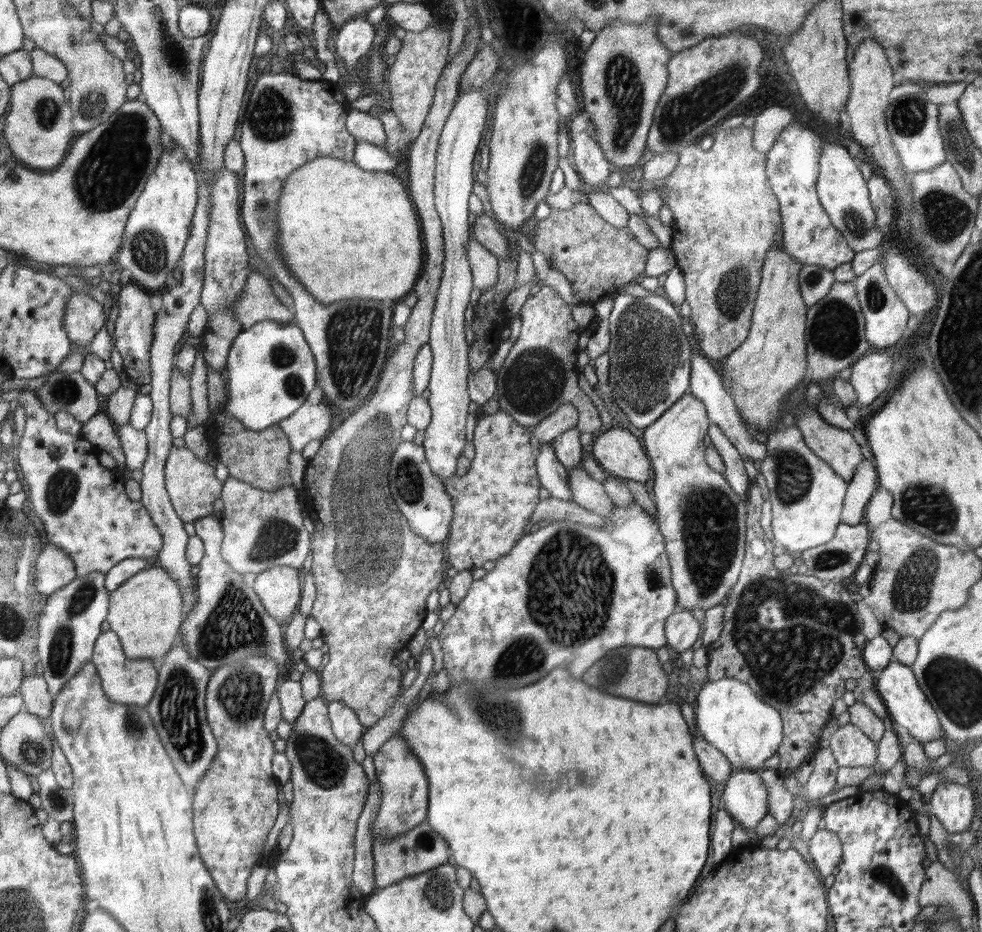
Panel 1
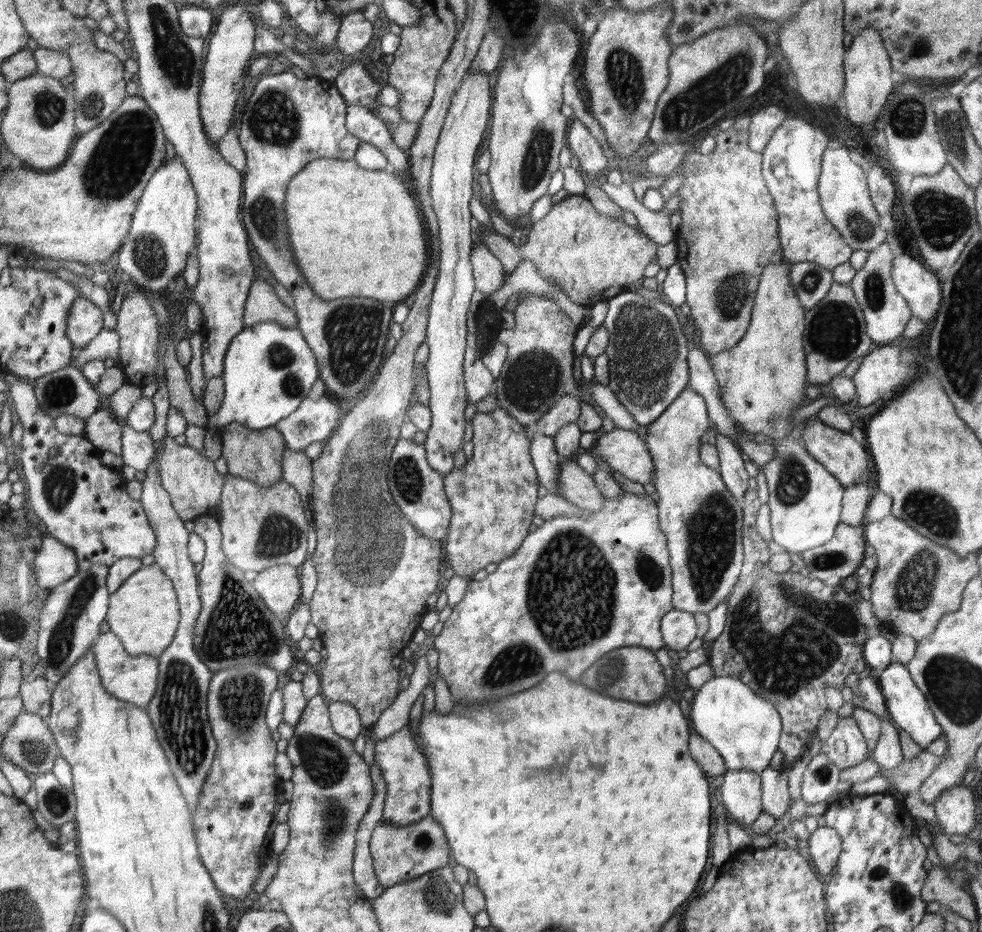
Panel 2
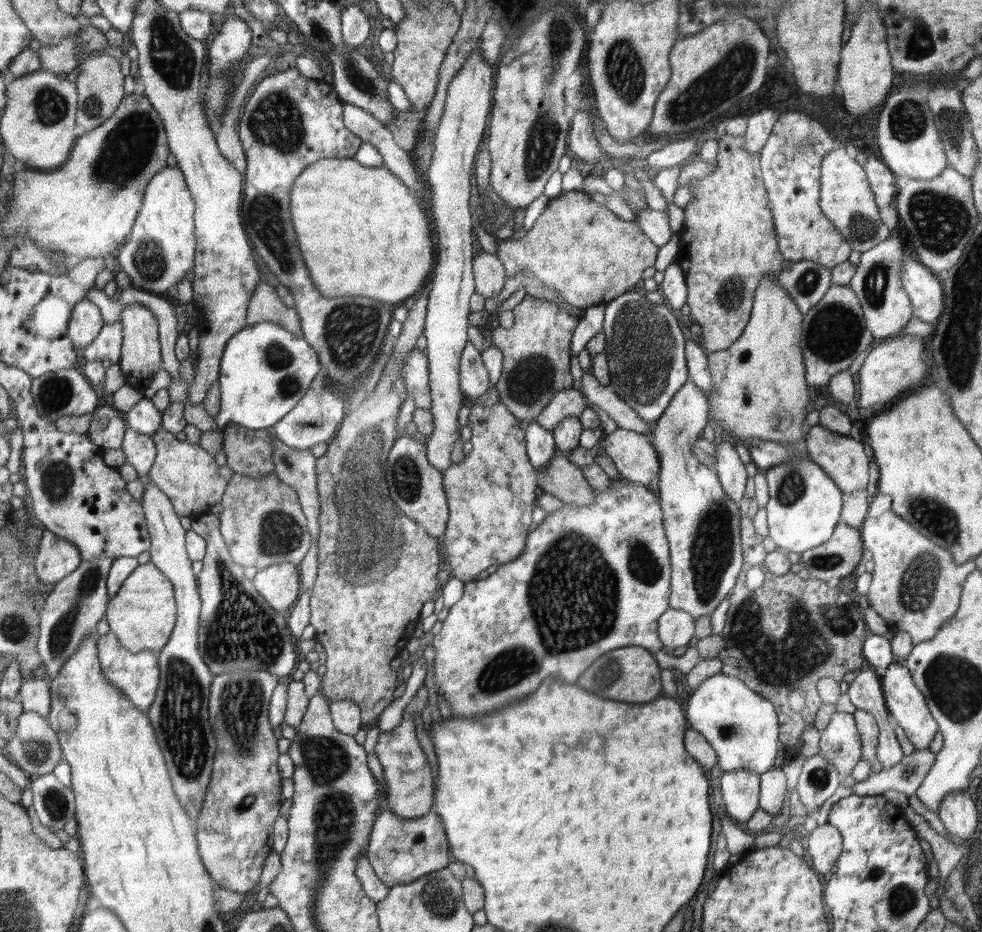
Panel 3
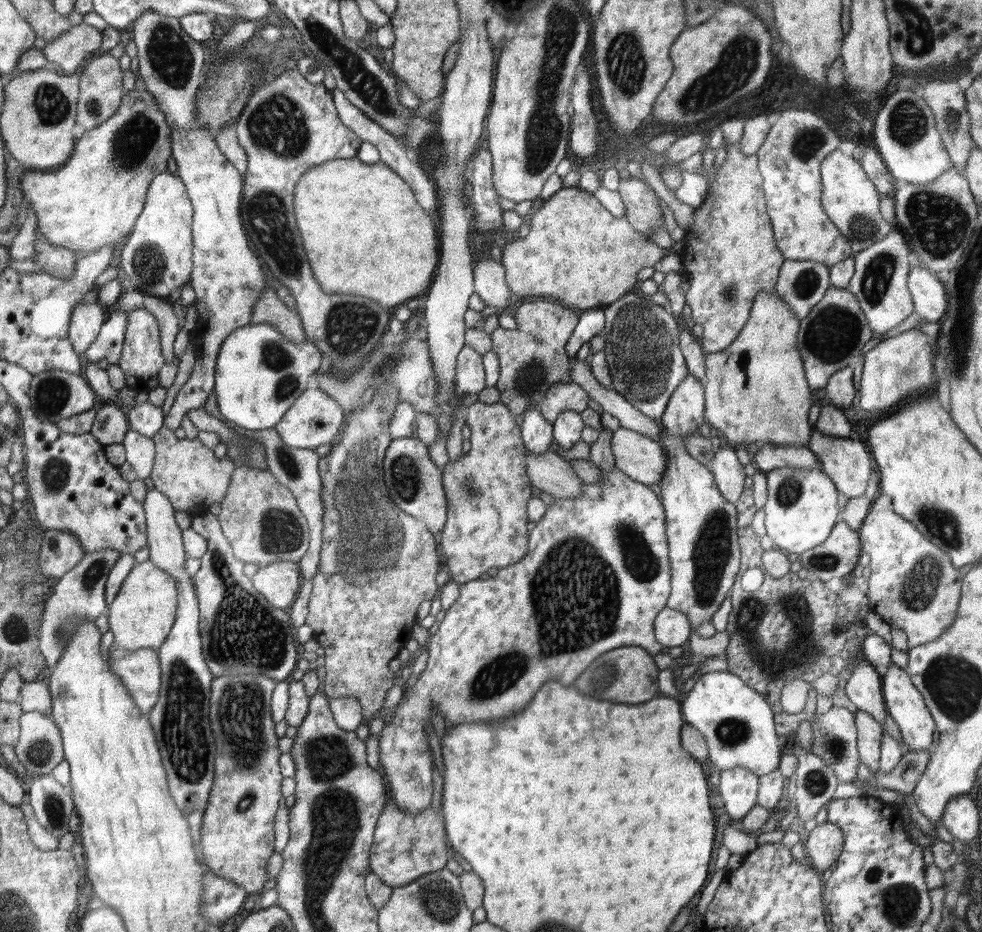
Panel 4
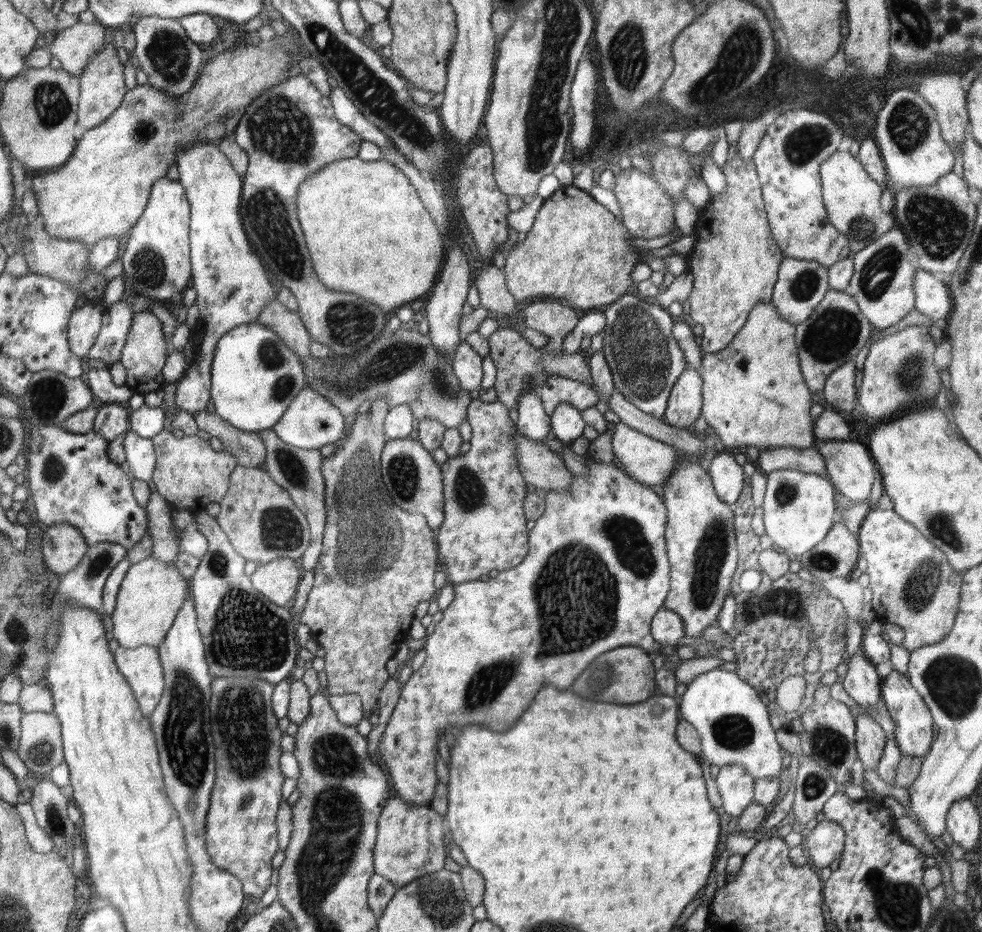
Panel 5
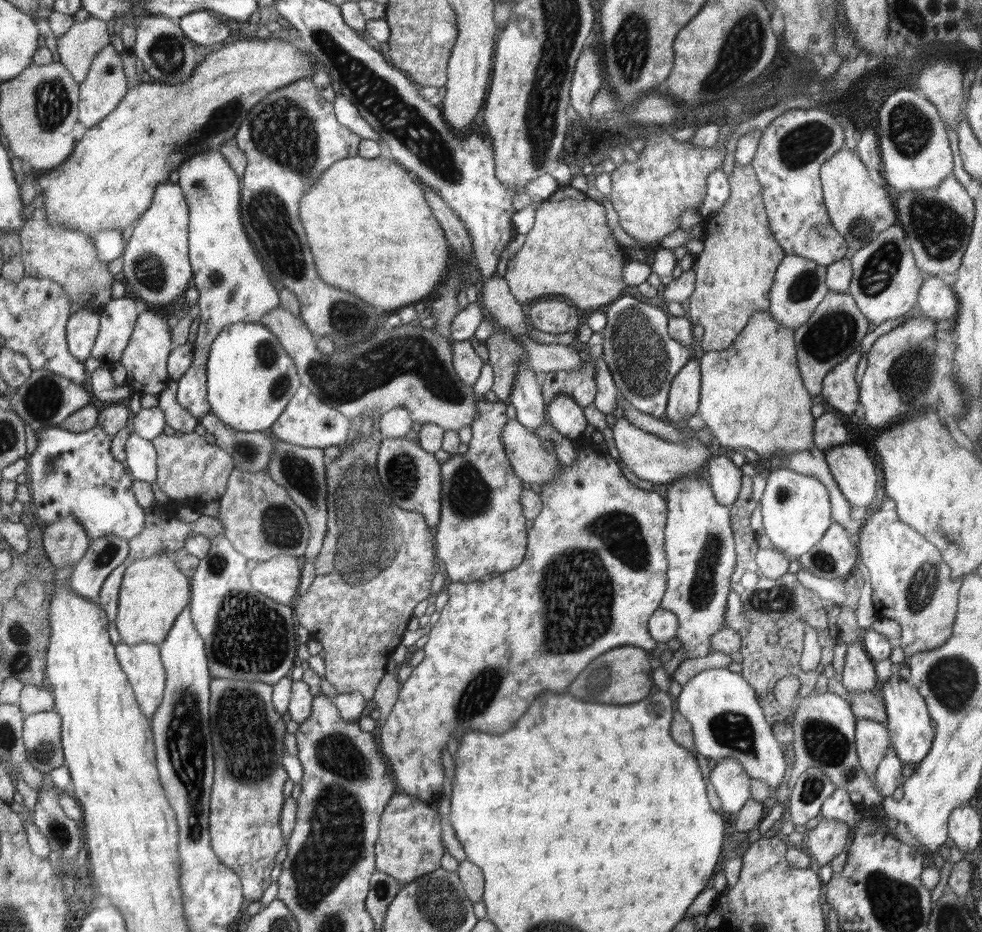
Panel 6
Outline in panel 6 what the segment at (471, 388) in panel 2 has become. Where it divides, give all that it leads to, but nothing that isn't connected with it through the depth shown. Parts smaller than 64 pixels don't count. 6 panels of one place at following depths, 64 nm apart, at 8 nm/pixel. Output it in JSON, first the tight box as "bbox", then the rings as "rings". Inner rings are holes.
{"bbox":[453,340,483,386],"rings":[[[469,340],[454,341],[453,343],[453,368],[456,375],[465,385],[473,386],[480,377],[483,367],[481,358],[474,351]]]}

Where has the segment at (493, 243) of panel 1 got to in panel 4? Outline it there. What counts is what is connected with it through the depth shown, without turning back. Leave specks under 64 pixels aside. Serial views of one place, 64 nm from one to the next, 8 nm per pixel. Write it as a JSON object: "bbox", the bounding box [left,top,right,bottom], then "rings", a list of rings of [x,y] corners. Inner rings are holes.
{"bbox":[501,187,665,310],"rings":[[[562,187],[556,194],[552,197],[543,199],[541,207],[537,210],[534,218],[531,222],[530,232],[524,238],[517,238],[511,236],[511,243],[506,244],[501,250],[502,258],[501,263],[505,268],[505,276],[507,282],[507,288],[511,291],[511,294],[516,294],[524,300],[527,296],[538,296],[538,297],[548,297],[552,296],[566,303],[567,305],[574,305],[577,309],[588,310],[602,308],[603,306],[613,304],[618,298],[624,297],[629,290],[638,282],[638,271],[644,267],[653,267],[656,262],[664,257],[665,248],[660,248],[658,245],[654,244],[646,236],[642,236],[640,232],[636,232],[628,220],[624,217],[616,218],[612,216],[593,194],[576,187]]]}

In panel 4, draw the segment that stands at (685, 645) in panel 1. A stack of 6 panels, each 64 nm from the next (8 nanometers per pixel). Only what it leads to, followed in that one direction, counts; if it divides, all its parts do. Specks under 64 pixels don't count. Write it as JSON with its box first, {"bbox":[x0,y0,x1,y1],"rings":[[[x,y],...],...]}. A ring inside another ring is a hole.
{"bbox":[654,607,692,647],"rings":[[[664,607],[654,619],[655,638],[663,647],[682,647],[692,632],[686,614],[679,610]]]}

